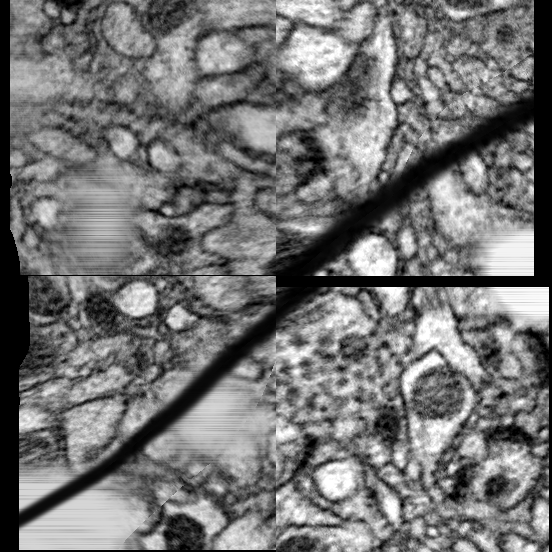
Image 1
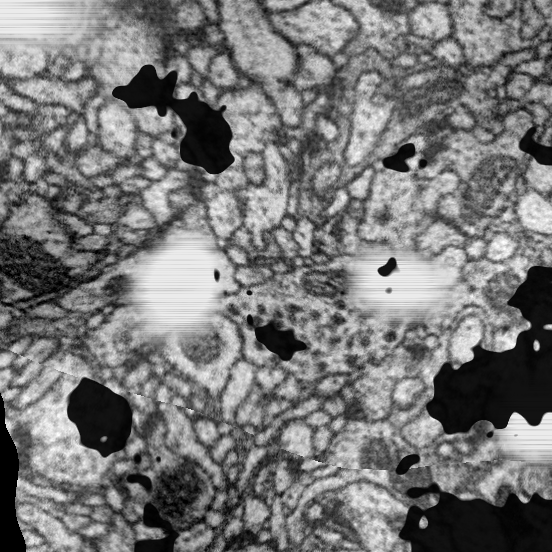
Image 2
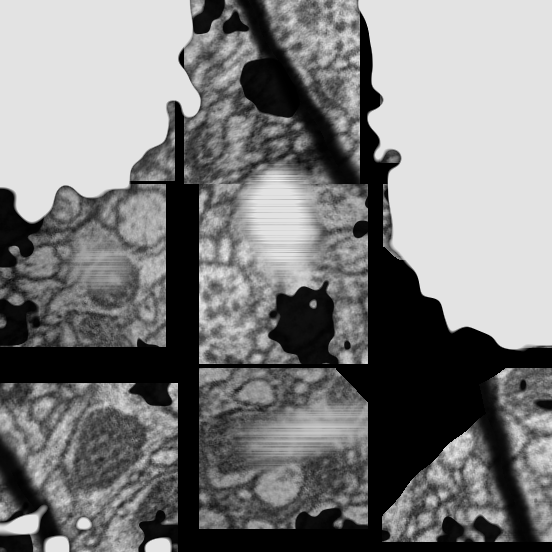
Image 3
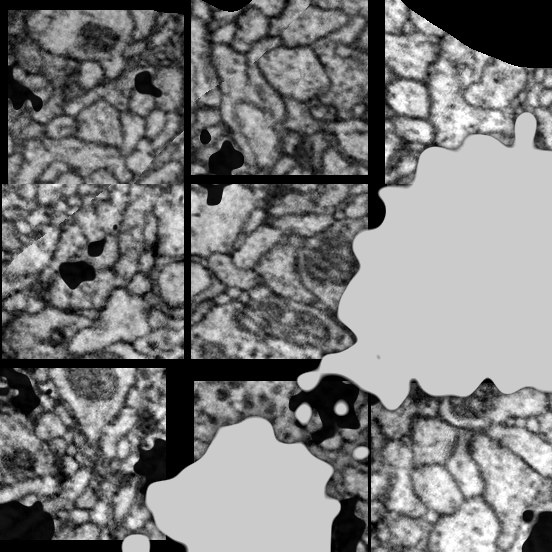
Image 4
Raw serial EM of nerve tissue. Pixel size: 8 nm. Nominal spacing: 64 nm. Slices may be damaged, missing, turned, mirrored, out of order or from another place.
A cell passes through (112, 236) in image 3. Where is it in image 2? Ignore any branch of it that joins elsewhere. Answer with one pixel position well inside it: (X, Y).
(362, 450)

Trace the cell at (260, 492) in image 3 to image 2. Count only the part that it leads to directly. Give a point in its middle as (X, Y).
(538, 215)

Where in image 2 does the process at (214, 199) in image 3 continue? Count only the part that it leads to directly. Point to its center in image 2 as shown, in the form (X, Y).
(502, 248)

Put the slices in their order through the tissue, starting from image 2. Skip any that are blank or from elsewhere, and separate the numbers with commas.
2, 4, 1, 3

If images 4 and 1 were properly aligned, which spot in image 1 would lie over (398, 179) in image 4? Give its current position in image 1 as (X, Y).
(240, 165)

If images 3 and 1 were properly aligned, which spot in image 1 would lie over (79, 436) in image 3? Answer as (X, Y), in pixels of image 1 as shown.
(297, 239)

